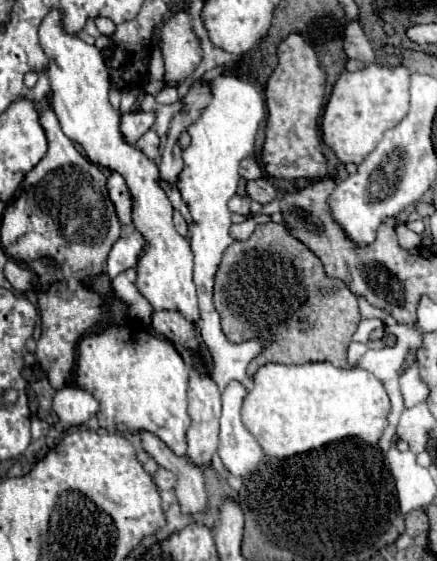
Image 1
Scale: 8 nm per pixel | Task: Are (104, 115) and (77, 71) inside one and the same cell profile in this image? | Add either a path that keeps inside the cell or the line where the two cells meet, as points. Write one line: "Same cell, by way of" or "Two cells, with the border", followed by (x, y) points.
Same cell, by way of (93, 97)

